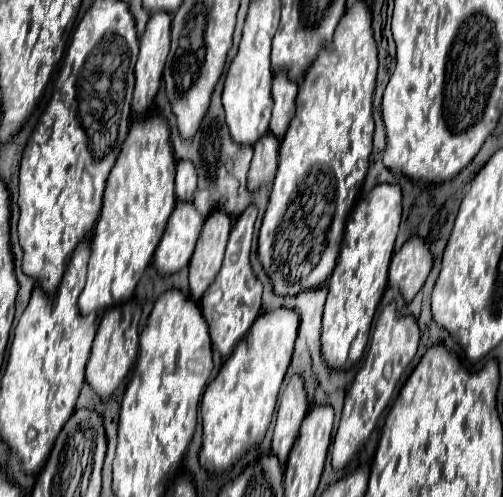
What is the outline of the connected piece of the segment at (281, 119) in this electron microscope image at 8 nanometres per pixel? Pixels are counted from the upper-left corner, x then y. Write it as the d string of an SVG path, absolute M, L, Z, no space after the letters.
M274 75L274 85L272 85L274 111L272 111L272 121L270 121L270 133L274 133L280 141L286 135L286 129L294 117L296 93L298 93L296 83L286 79L286 75Z

